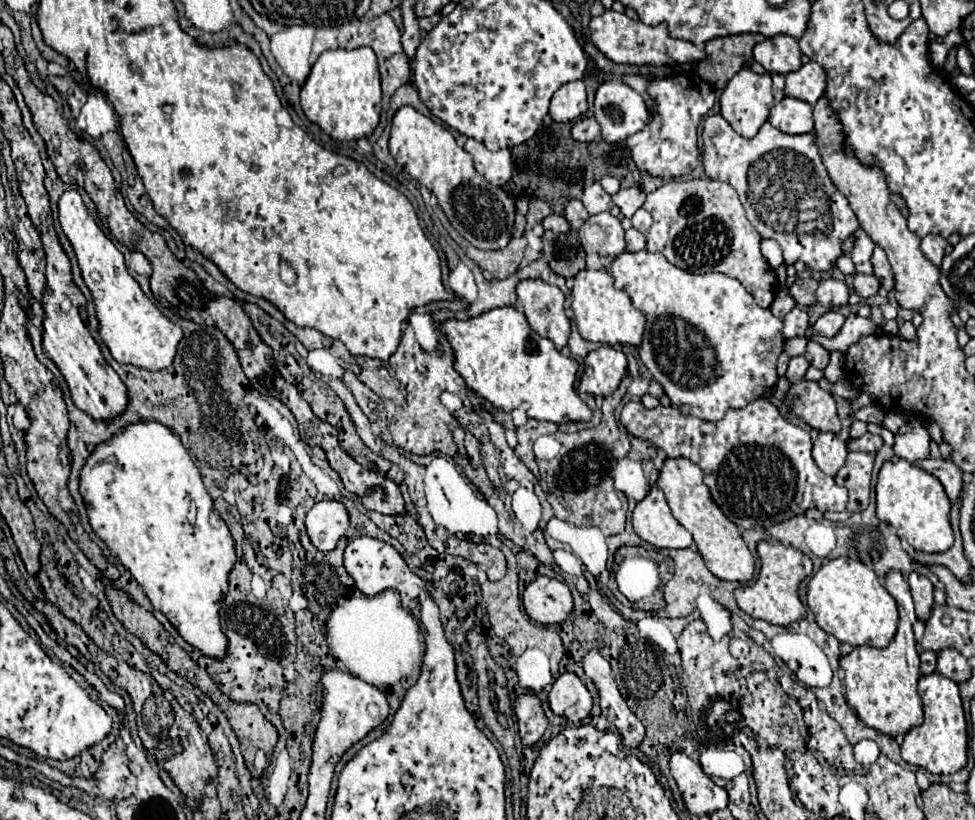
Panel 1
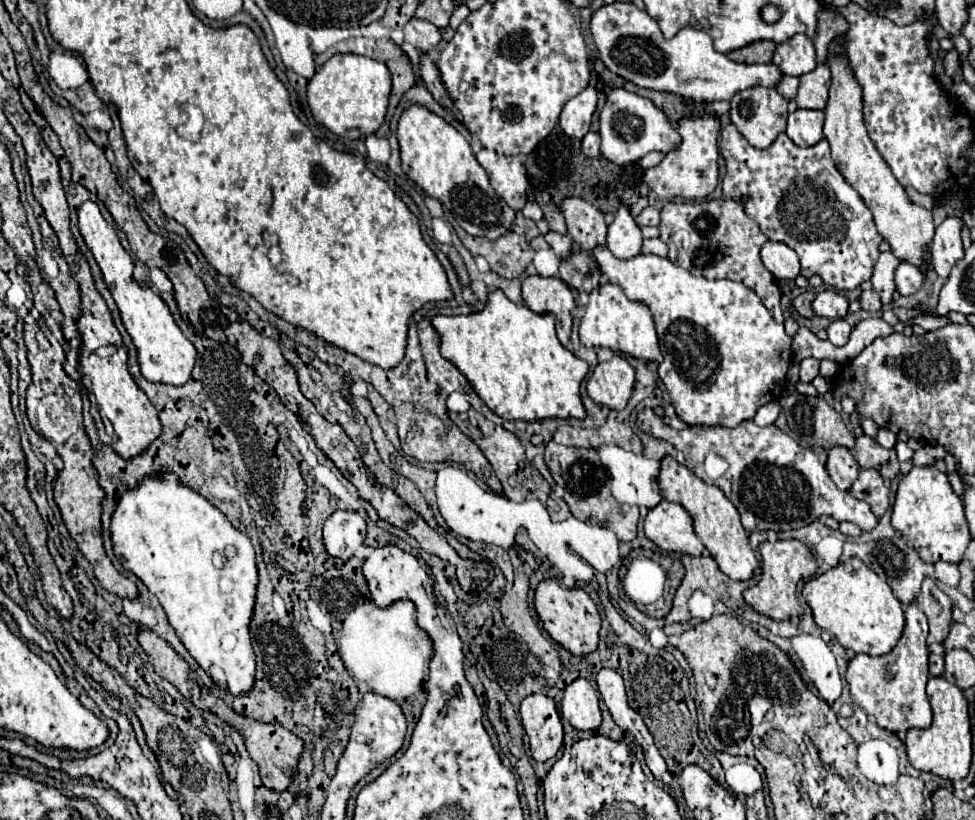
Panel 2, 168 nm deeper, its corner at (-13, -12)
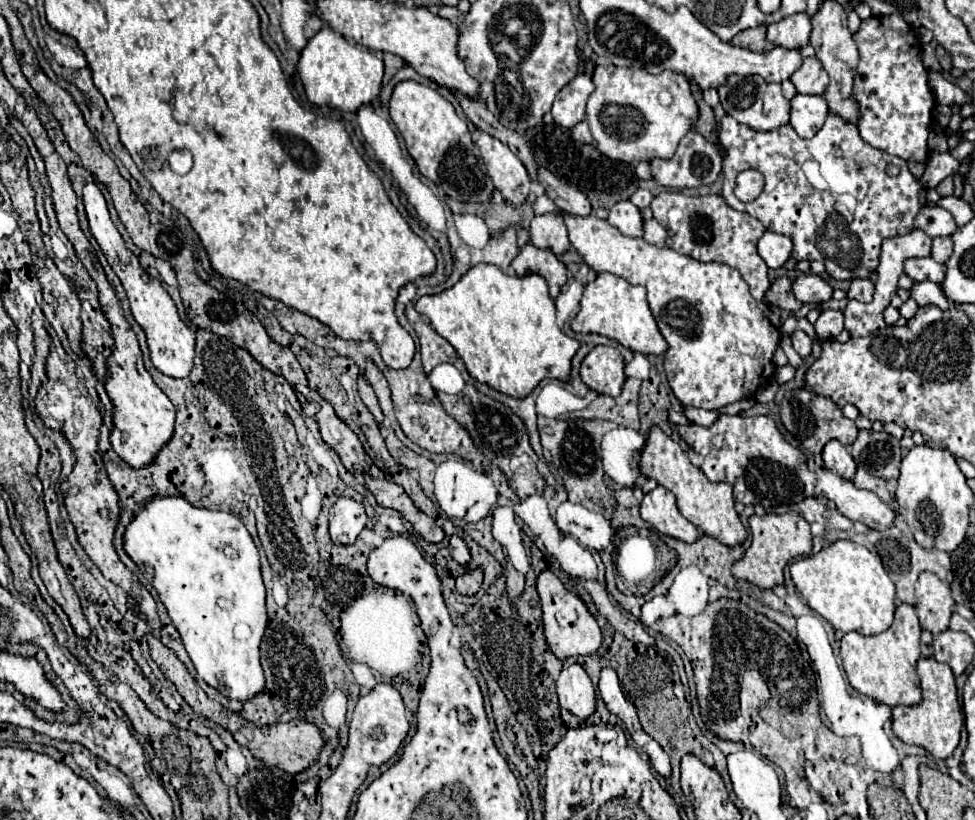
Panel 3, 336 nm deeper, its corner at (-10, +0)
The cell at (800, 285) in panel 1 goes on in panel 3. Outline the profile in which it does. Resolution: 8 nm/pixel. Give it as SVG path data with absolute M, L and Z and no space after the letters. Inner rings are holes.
M781 276L773 282L771 290L767 292L767 300L769 300L769 304L775 304L789 312L797 312L803 306L803 302L795 300L795 294L791 292L791 278L787 278L787 276Z

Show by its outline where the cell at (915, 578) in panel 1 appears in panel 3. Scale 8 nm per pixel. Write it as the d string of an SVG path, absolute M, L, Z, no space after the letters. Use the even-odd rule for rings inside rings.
M923 572L915 584L917 612L921 626L931 634L939 634L949 628L949 618L955 606L949 582L939 580L933 572Z

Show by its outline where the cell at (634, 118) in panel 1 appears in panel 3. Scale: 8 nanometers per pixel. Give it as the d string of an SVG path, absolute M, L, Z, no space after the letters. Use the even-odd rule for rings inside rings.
M597 66L593 74L595 92L587 102L587 118L595 148L611 160L633 162L633 160L653 160L653 158L671 158L677 150L679 140L693 128L697 118L697 104L691 96L691 86L685 76L665 70L657 76L637 70L637 68L617 68L617 66Z

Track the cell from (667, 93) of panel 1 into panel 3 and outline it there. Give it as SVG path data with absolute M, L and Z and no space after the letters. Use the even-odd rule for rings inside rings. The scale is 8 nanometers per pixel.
M691 130L679 142L673 158L669 158L669 160L655 158L651 162L651 172L653 172L653 180L665 188L699 188L705 184L713 184L719 178L721 154L713 142L709 142L705 136Z

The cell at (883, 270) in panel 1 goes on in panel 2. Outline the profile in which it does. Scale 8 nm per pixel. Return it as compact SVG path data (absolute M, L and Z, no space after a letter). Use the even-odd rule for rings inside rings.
M902 262L896 270L896 290L900 292L900 296L910 296L914 292L918 292L922 288L926 280L926 274L908 262Z

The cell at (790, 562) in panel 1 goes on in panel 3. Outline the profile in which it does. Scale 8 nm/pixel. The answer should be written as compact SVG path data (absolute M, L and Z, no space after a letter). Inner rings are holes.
M795 512L789 514L765 514L765 516L751 516L751 548L745 556L735 562L733 576L737 580L747 580L763 590L773 590L785 582L785 566L795 558L811 556L811 530L809 524Z

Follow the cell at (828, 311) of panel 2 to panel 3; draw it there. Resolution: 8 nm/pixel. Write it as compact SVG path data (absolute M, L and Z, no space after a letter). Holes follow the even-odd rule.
M803 274L799 278L795 278L793 282L793 294L797 300L805 302L805 304L823 304L827 300L831 300L833 296L833 288L831 284L815 274Z

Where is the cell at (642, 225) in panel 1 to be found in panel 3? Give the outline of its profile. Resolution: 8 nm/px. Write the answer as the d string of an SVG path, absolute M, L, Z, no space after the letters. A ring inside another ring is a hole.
M639 188L639 190L631 196L631 202L633 202L639 210L647 208L647 206L651 204L651 200L653 200L653 194L651 194L649 190L645 190L645 188Z

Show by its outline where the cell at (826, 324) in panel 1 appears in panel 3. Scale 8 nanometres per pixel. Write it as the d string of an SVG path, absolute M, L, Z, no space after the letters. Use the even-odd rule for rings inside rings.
M823 310L815 322L815 332L821 340L835 340L843 330L843 312Z

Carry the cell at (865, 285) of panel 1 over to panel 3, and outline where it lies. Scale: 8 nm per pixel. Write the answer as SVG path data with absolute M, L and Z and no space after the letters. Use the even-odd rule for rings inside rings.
M867 278L851 280L847 298L859 300L859 302L871 302L873 300L873 284L871 284L871 280L867 280Z

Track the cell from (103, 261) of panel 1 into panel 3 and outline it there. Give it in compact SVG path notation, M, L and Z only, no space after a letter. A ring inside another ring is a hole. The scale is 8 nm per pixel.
M89 182L89 184L83 186L83 206L85 206L87 220L89 220L91 236L97 240L97 244L101 246L109 266L113 268L113 272L121 280L123 290L125 290L127 300L129 300L129 306L131 306L131 312L133 312L133 318L145 330L153 366L165 376L185 378L193 368L195 332L181 322L181 318L177 314L177 308L175 308L175 302L171 300L171 296L167 294L163 284L157 278L151 278L145 270L139 270L137 256L127 248L123 236L119 234L119 230L111 222L105 198L103 198L103 194L101 194L101 190L95 182Z

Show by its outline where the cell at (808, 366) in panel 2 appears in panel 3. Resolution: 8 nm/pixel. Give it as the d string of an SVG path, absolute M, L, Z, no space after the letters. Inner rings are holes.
M801 330L793 332L793 334L791 334L791 340L793 340L793 348L797 350L797 354L799 354L801 358L807 358L807 356L811 354L813 342L811 342L811 338L809 338L805 332L801 332Z

